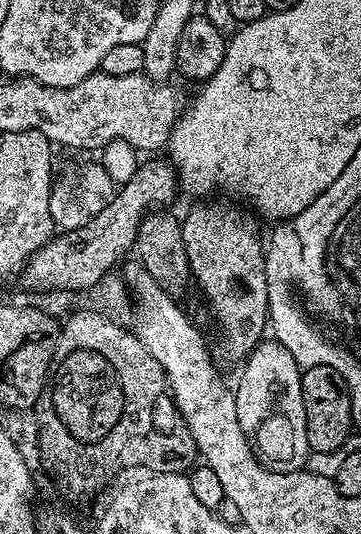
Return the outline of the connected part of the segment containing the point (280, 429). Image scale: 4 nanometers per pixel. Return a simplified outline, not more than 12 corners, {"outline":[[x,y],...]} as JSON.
{"outline":[[263,339],[241,366],[238,422],[263,465],[311,453],[302,369]]}

